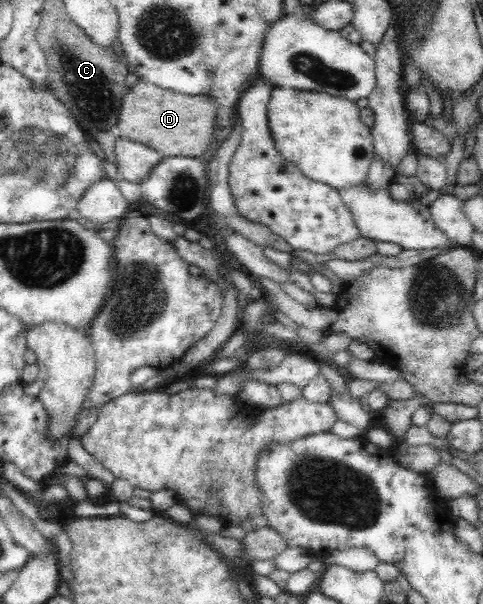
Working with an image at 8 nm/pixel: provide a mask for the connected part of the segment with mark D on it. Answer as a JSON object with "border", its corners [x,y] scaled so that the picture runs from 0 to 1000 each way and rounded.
{"border":[[[288,132],[253,166],[246,227],[308,242],[337,260],[416,260],[439,235],[449,185],[449,172],[429,157],[371,156]]]}

